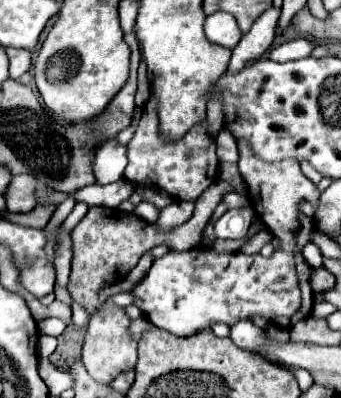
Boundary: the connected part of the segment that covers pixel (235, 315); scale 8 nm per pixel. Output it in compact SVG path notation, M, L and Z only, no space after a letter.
M238 143L240 149L240 173L242 179L248 187L248 199L254 211L258 213L266 228L280 241L280 247L274 249L270 257L262 257L260 253L256 255L246 255L246 253L216 253L214 249L206 247L196 247L190 251L170 251L168 255L160 257L154 261L150 267L148 275L136 285L134 289L134 305L146 313L148 321L154 323L156 327L176 335L176 337L190 337L196 335L204 329L212 329L214 323L224 323L224 325L234 325L236 321L248 321L252 317L264 317L274 325L280 325L284 329L292 329L300 319L308 317L312 313L312 297L314 291L310 287L310 275L312 267L306 263L302 255L302 247L310 243L310 235L316 231L312 217L306 217L298 211L298 201L308 199L312 205L318 205L320 191L318 187L304 177L300 171L300 165L296 161L280 161L280 163L264 163L256 159L250 153L250 147L246 143Z

